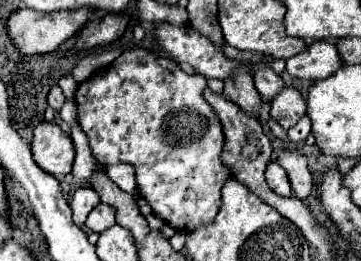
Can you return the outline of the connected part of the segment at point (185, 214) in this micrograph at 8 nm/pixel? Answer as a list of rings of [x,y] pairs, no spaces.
[[[130,47],[106,69],[80,83],[76,91],[78,121],[88,135],[94,159],[102,167],[132,163],[136,167],[138,191],[152,207],[152,213],[182,233],[192,233],[200,223],[212,223],[222,203],[220,189],[232,177],[220,157],[224,149],[222,123],[204,99],[204,89],[206,79],[202,75],[188,75],[172,59]]]

